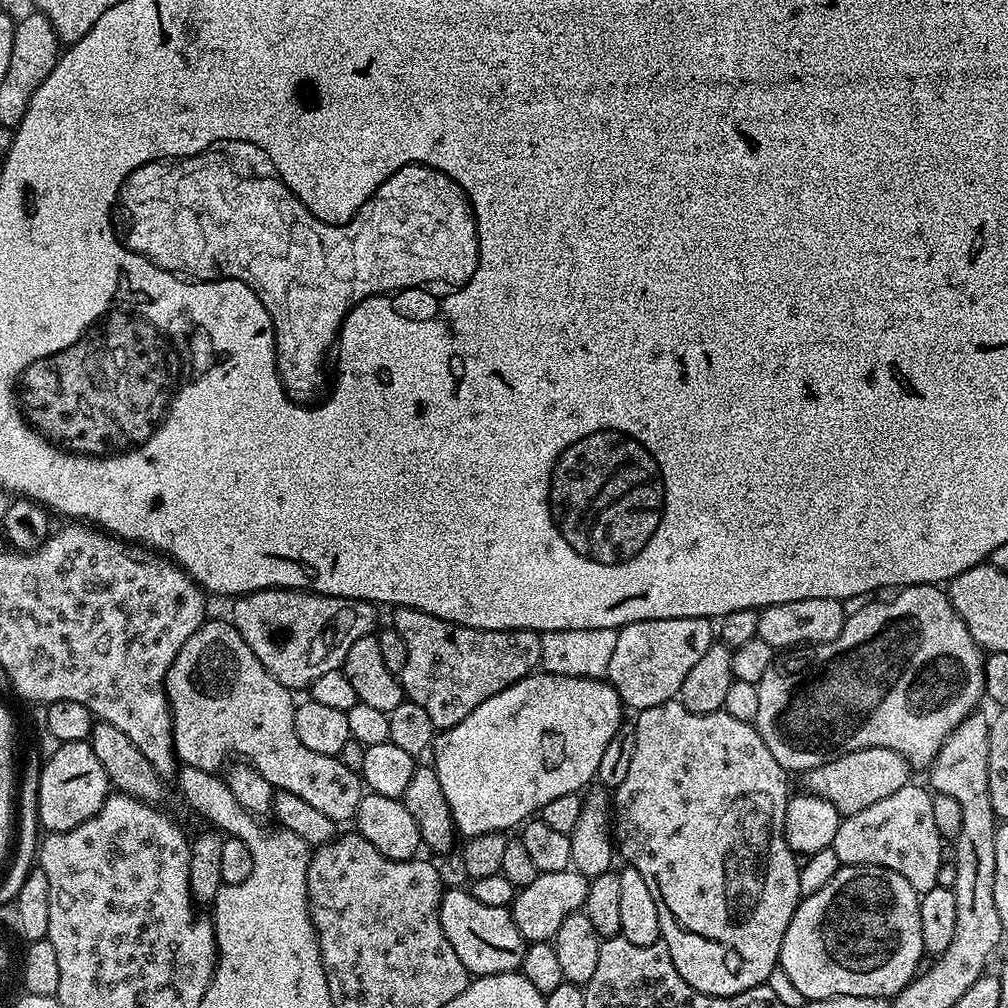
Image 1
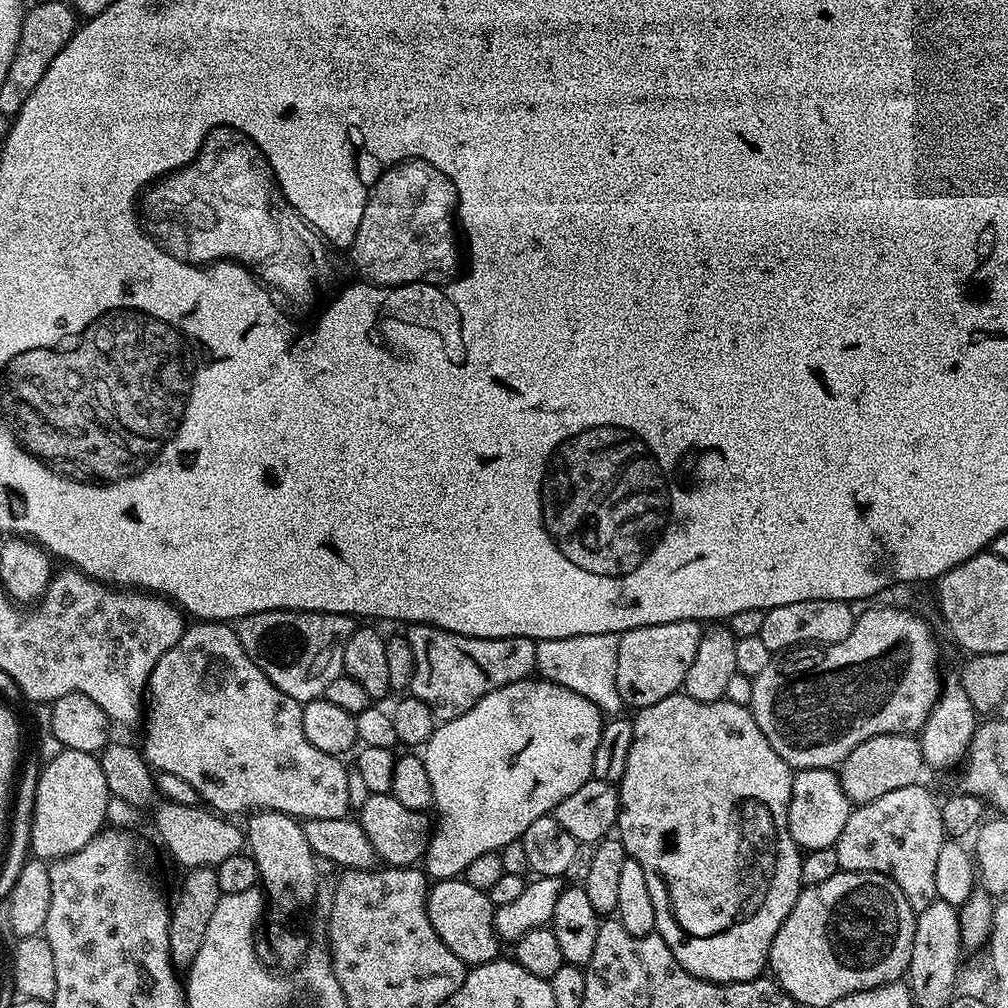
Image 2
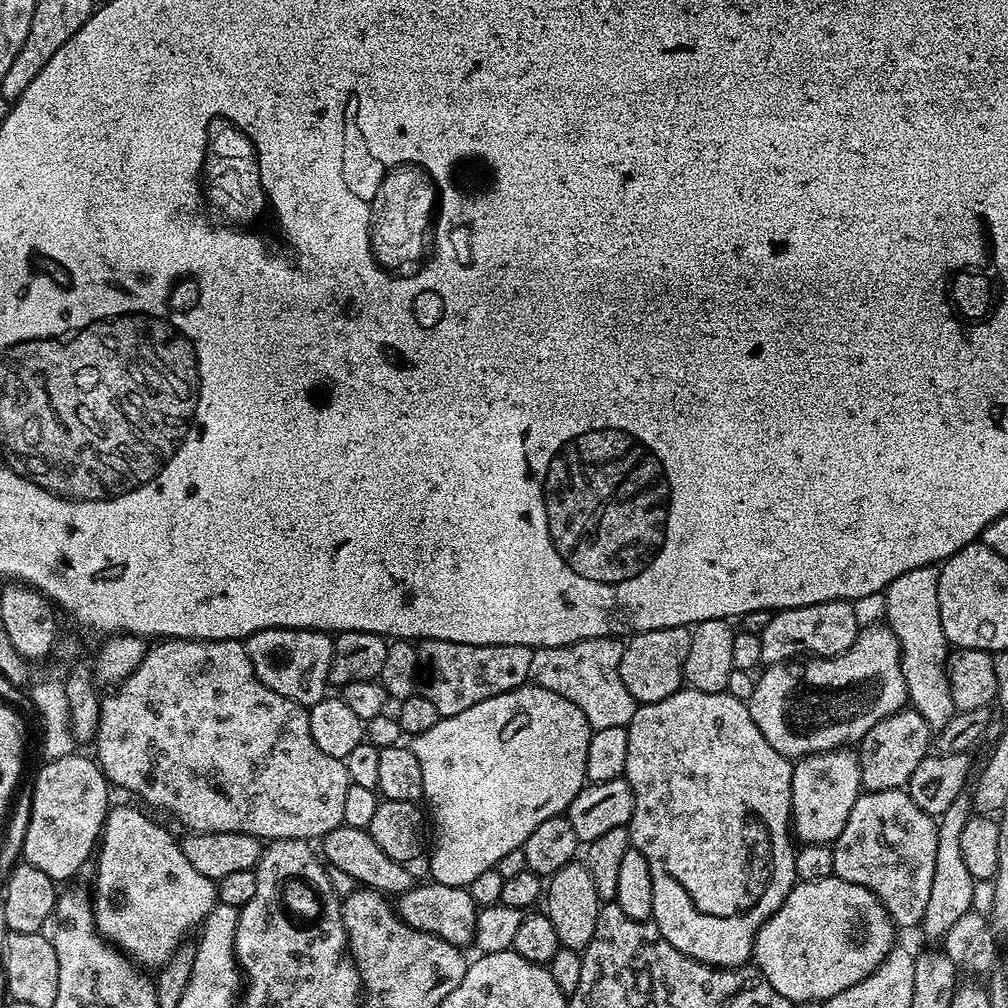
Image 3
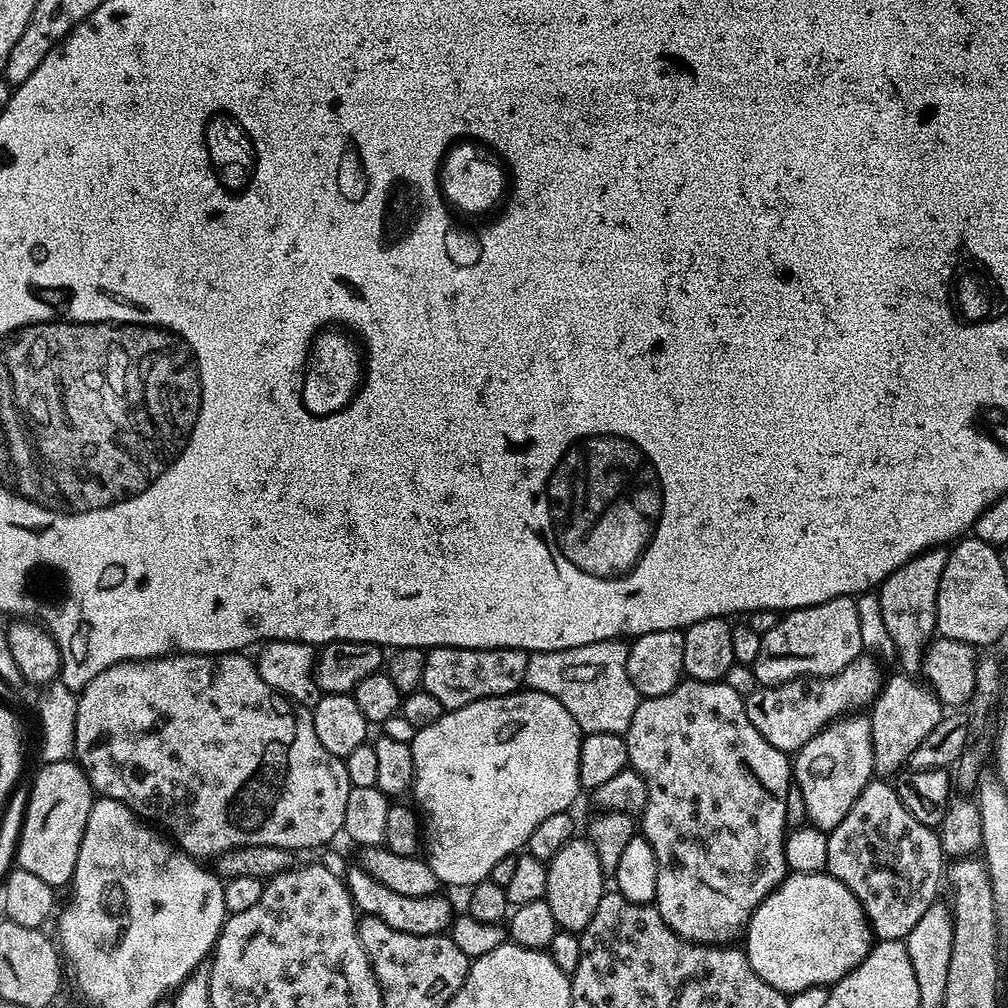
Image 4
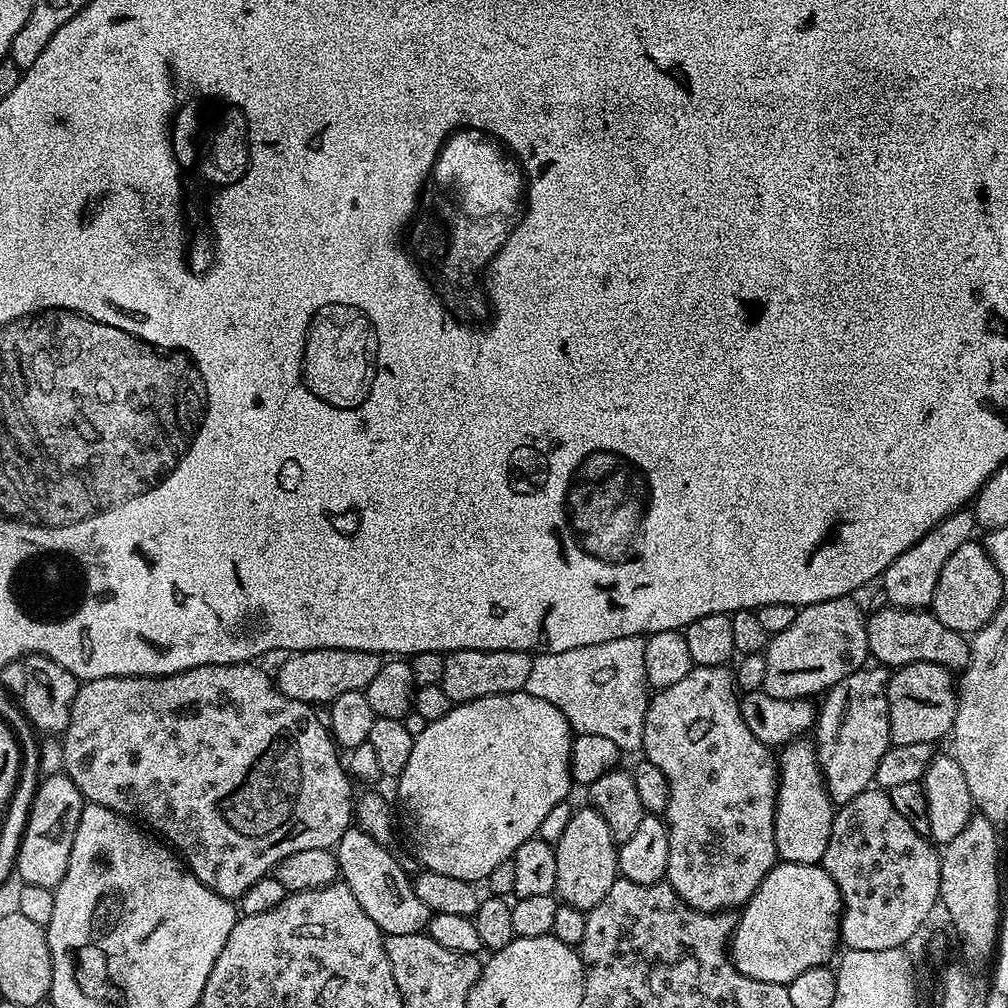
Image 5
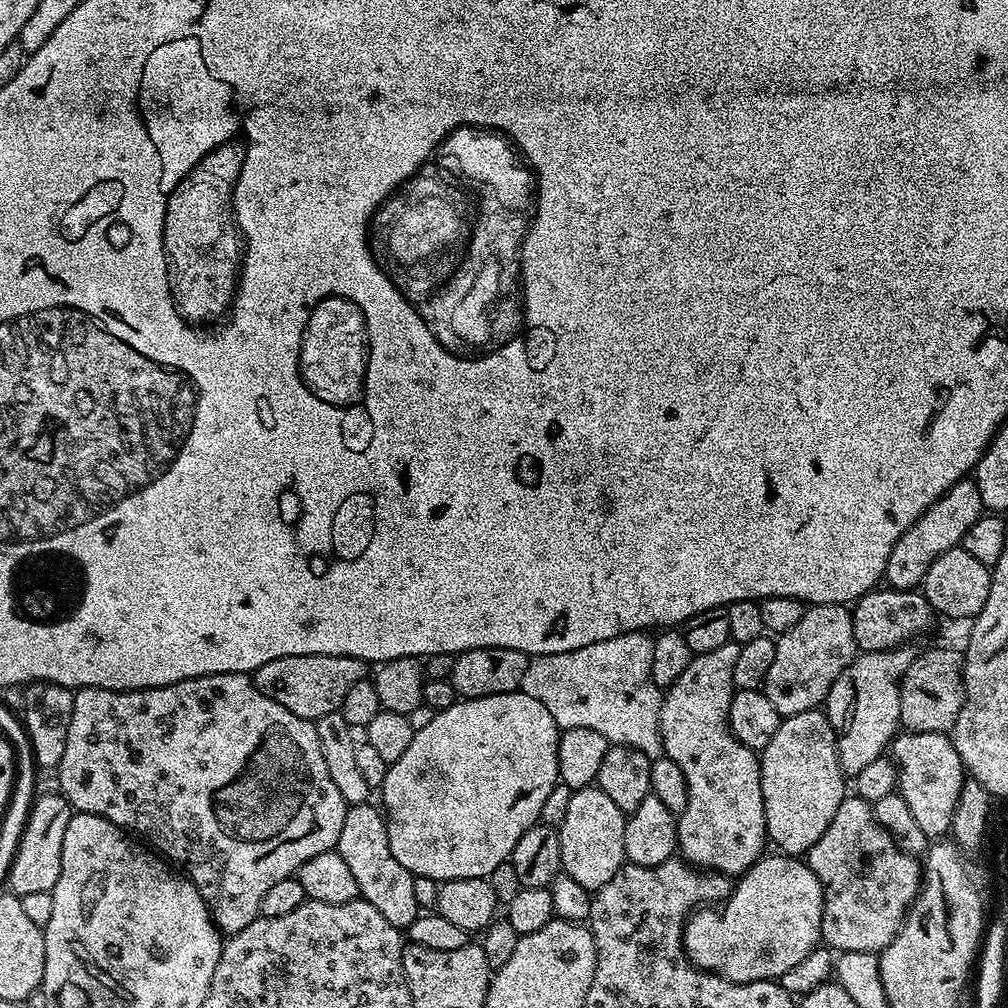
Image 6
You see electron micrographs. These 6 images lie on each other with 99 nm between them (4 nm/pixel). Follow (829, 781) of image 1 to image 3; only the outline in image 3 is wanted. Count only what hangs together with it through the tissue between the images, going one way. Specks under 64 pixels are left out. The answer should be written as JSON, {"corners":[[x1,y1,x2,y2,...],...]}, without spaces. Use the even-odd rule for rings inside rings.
{"corners":[[905,706,892,716,882,718,882,722,871,728,858,744,860,769,864,775,863,787,870,792,904,788,910,782,910,774,914,774,918,762,929,755,933,740,933,728,911,706]]}

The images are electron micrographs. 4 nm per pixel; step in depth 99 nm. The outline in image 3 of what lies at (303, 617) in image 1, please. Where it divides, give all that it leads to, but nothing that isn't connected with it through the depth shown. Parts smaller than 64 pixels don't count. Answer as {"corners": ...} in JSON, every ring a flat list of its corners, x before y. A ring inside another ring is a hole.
{"corners":[[267,628,249,636,243,641,243,646,262,683,294,702,311,706,325,699,327,692,324,691,330,688,328,675,332,641,329,633,315,632,309,628]]}

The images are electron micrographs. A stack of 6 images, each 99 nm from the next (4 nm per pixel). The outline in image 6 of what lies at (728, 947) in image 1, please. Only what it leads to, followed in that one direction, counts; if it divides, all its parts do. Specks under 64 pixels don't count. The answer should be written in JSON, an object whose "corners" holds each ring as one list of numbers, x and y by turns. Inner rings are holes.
{"corners":[[729,642,718,646,718,650,693,655,686,670,682,670,682,678,666,689,660,701,660,737,664,743,664,755,678,762,678,770,686,774,688,786,686,810,679,813,676,822,679,855,697,869,720,872,733,878,743,876,750,866,757,864,765,855,764,844,769,843,762,802,760,757,753,749,738,742,728,725,732,695,738,691,734,682,734,662,738,662,739,649,739,644]]}

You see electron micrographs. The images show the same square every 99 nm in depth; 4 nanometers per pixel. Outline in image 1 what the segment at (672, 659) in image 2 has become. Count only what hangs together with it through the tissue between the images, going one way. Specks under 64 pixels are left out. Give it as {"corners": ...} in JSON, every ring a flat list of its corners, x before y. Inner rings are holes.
{"corners":[[708,618,643,620,619,629,617,636,606,680,620,695,625,709,639,710,679,697,686,674,714,642,714,624]]}

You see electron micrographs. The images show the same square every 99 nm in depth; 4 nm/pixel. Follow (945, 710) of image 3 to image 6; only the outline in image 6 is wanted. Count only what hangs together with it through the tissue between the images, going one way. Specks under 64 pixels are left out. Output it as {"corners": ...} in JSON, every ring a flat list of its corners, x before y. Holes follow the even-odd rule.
{"corners":[[965,478,959,480,954,486,950,486,950,490,945,492,929,506,919,518,912,523,906,530,906,534,902,534,902,538,898,538,894,542,894,550,890,550,890,558,886,562,886,570,884,571,884,580,887,587,902,588,912,590,923,581,926,570,930,570,930,562,934,562,934,558,938,558,938,554,942,554,951,548,961,547,966,530,970,530,970,526,974,526,974,522,978,522,980,516,985,515,986,509,982,502,982,494,978,494,978,486,975,479]]}

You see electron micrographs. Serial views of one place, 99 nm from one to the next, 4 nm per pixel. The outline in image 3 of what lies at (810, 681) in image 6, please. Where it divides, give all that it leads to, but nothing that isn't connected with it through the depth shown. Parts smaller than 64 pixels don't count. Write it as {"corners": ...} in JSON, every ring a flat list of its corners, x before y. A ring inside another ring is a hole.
{"corners":[[847,600,818,602,814,606,779,609,770,618,770,626,759,632,762,661,765,665,783,664,797,658,837,656,852,645,862,627,855,620,852,604]]}

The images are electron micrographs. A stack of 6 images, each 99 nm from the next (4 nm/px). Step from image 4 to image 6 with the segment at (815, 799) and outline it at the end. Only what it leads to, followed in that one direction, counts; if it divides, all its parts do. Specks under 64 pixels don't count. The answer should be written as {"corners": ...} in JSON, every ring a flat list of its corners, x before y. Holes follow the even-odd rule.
{"corners":[[911,643,899,648,877,652,860,652,830,686,826,701,828,721,836,735,836,753,845,777,855,778,860,770,870,766,889,751,901,731,900,680,910,670,910,662,918,655]]}

